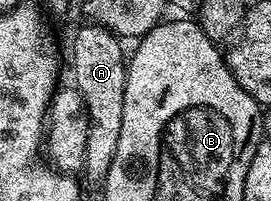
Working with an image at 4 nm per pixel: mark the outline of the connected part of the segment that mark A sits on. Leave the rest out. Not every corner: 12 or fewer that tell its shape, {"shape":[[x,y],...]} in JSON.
{"shape":[[105,25],[74,33],[73,88],[90,116],[85,176],[120,143],[127,54]]}

